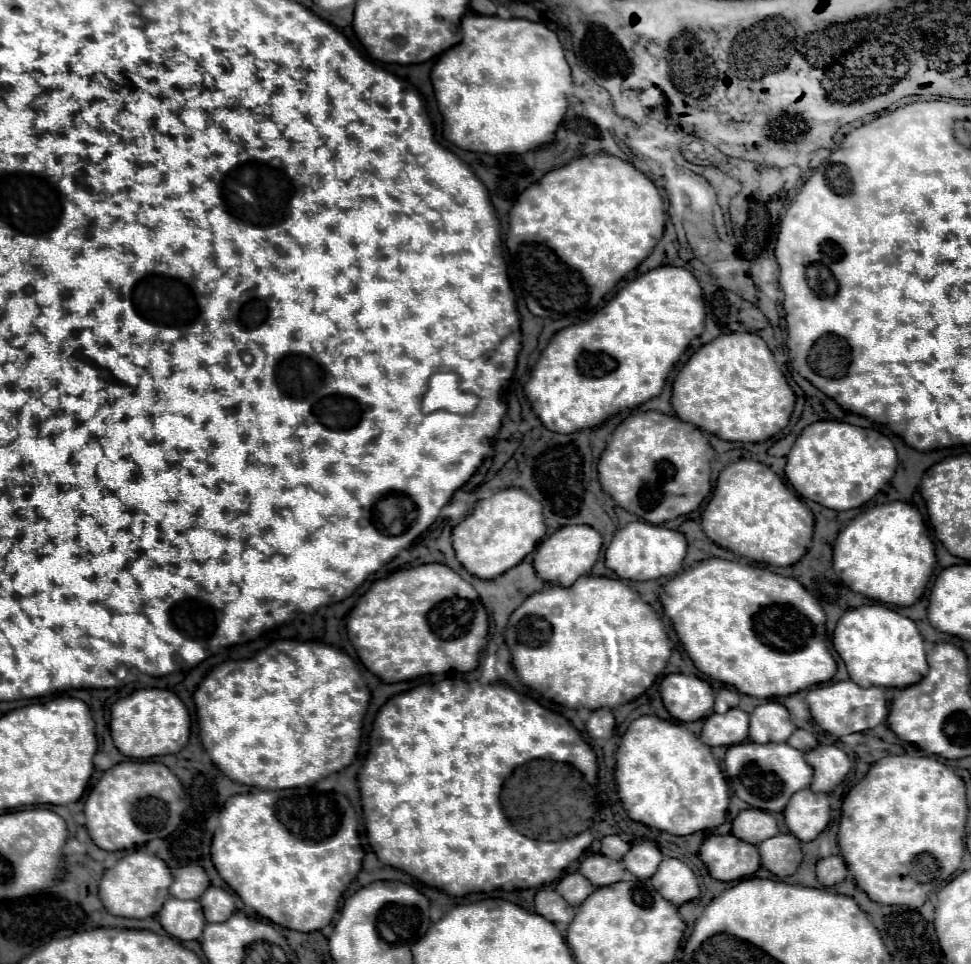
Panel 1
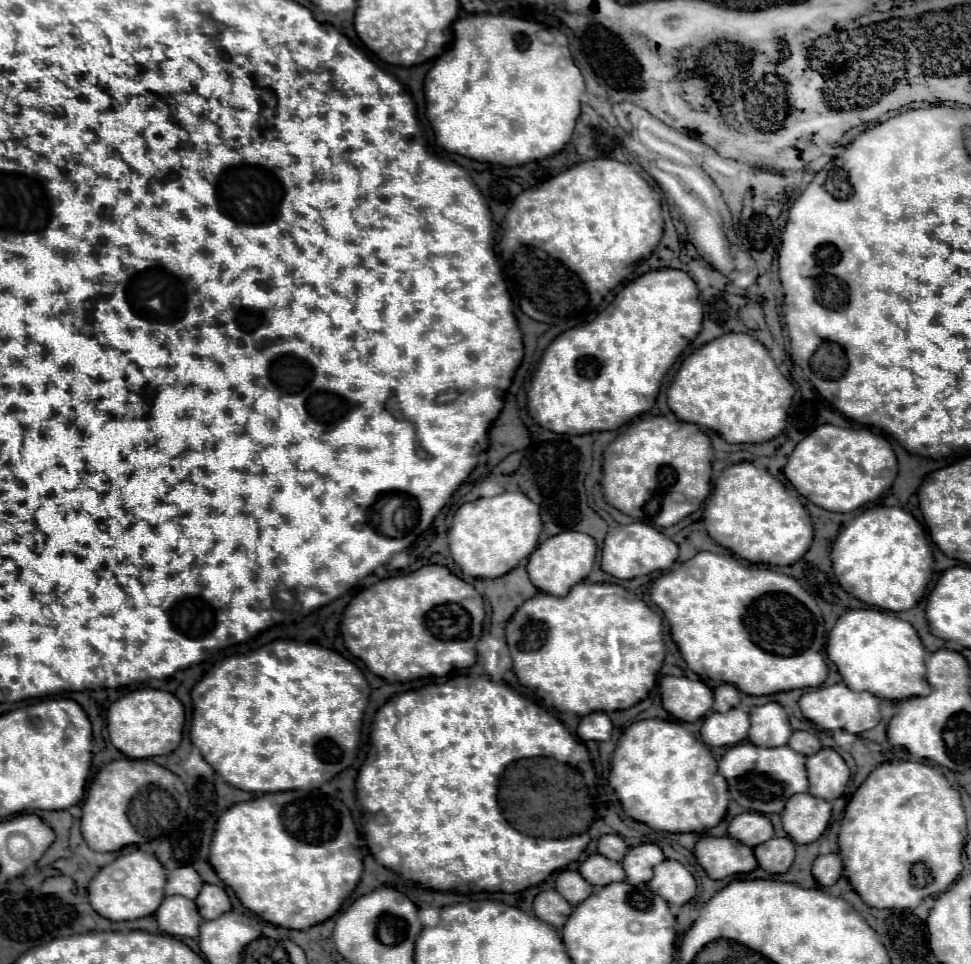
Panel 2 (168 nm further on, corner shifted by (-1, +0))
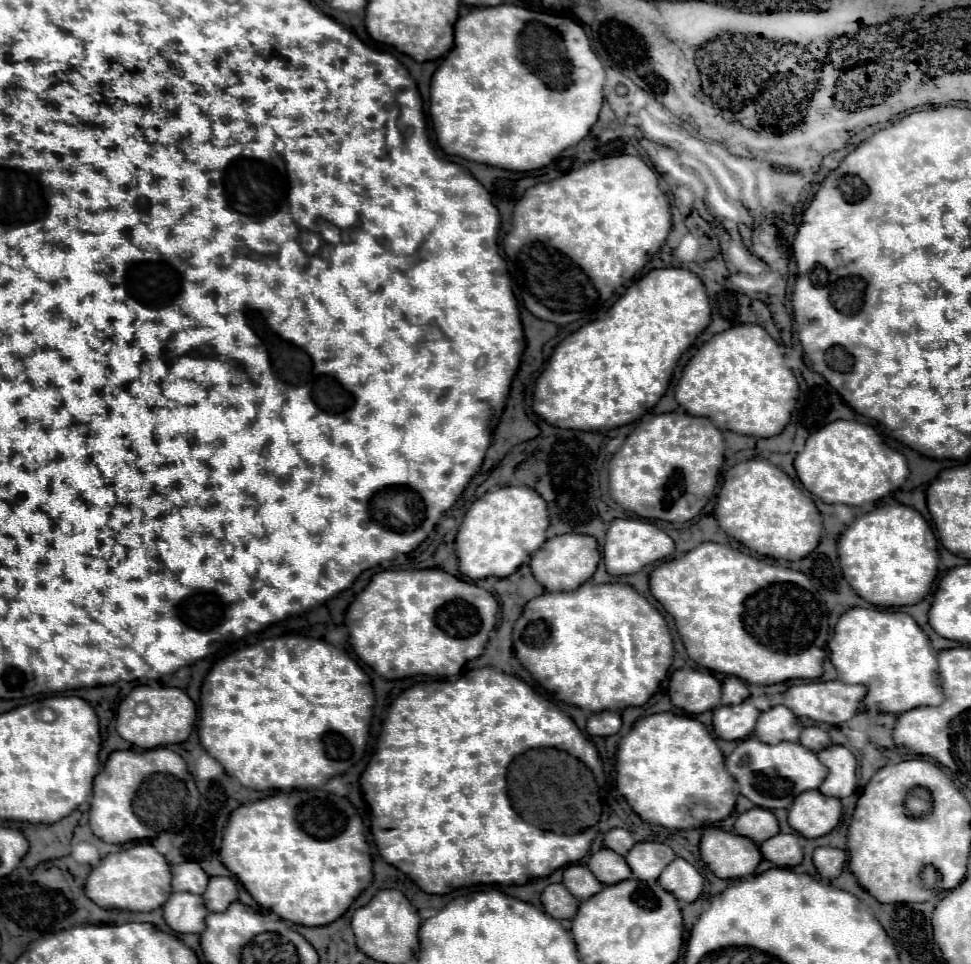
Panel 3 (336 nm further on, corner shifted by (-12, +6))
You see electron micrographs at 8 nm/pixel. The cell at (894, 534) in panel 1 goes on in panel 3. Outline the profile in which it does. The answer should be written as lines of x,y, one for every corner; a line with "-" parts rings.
883,504
859,516
837,542
839,564
851,588
879,608
919,604
937,576
937,538
925,518
903,504

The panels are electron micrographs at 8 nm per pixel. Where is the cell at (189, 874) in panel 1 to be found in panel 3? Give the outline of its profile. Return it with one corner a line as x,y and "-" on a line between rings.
185,862
171,866
173,874
173,890
175,892
193,892
193,894
203,894
209,882
209,876
201,870
197,862

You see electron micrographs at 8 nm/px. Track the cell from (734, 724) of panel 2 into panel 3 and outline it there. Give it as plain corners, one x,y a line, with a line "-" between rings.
747,700
737,706
717,706
713,710
713,730
723,740
745,740
755,730
759,714

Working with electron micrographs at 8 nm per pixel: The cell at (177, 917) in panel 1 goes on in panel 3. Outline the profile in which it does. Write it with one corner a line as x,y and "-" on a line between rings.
173,892
163,904
165,922
175,932
199,934
205,930
207,908
201,896
191,892

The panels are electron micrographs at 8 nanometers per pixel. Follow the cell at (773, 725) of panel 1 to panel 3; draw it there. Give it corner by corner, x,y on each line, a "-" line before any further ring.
775,706
767,712
761,712
755,728
755,736
767,744
779,744
781,740
797,742
797,718
787,706

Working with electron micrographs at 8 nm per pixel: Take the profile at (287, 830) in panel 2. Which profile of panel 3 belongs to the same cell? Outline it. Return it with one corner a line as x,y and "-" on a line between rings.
291,790
289,794
275,794
239,806
229,816
219,854
223,864
241,880
257,904
301,926
325,926
335,922
373,878
362,819
347,798
323,790

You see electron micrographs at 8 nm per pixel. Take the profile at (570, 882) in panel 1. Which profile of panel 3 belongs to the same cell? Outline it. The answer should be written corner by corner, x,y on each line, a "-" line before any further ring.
583,864
567,866
563,872
563,884
569,888
569,892
573,892
573,896
577,896
577,900
587,900
603,888
603,884

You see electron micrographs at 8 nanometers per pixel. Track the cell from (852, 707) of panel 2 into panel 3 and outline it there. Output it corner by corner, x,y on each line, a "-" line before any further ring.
831,680
831,682
805,682
805,684
795,684
789,686
785,692
781,694
773,694
769,696
769,706
777,706
777,704
785,704
795,716
799,718
809,718
813,722
819,724
841,724
847,722
853,714
857,714
863,706
861,700
867,694
865,686
849,686
841,680

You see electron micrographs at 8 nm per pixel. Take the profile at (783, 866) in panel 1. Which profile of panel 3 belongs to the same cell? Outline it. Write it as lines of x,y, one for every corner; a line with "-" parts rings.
777,834
765,840
759,848
765,860
781,868
793,868
803,860
803,850
797,834

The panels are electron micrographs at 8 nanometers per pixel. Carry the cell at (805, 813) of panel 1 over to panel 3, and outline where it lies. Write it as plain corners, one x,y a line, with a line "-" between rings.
819,790
803,792
789,808
789,826
805,838
819,838
831,832
841,818
841,802
823,796

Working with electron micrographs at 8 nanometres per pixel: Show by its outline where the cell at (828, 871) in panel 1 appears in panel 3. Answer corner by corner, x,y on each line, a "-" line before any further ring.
815,848
813,852
813,864
823,880
839,878
845,860
847,860
847,854
839,848

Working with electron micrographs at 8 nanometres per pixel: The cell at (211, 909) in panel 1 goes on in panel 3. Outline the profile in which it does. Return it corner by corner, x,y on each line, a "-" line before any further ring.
213,876
203,898
209,912
225,912
225,908
237,900
237,884
227,876

